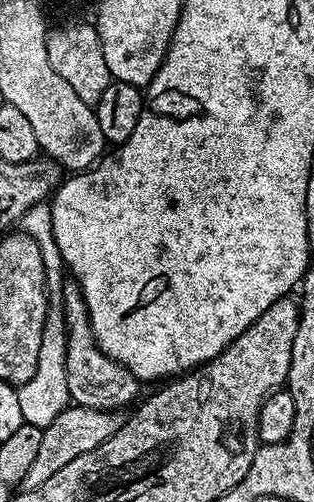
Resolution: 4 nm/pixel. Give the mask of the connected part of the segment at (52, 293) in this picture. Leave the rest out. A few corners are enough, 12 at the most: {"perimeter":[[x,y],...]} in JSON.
{"perimeter":[[48,201],[19,226],[39,244],[49,307],[39,360],[19,387],[26,426],[49,427],[70,405],[63,287]]}

